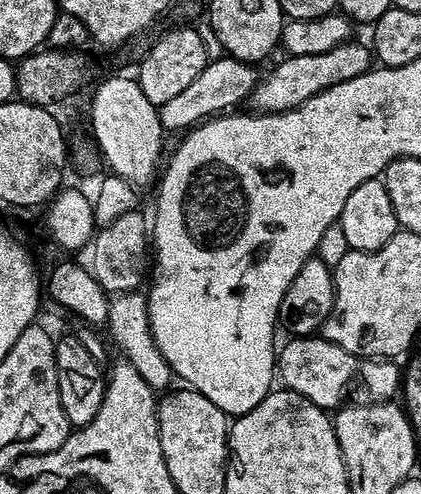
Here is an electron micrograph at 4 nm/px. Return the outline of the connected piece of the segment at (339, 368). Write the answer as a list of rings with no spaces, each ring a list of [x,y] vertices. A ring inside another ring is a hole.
[[[317,334],[287,338],[287,343],[277,348],[276,375],[281,386],[288,391],[295,391],[317,407],[334,409],[347,398],[346,390],[350,382],[359,375],[362,383],[371,391],[373,398],[386,401],[397,396],[400,391],[400,367],[394,361],[362,361],[359,356],[340,349],[332,341],[319,337]]]

